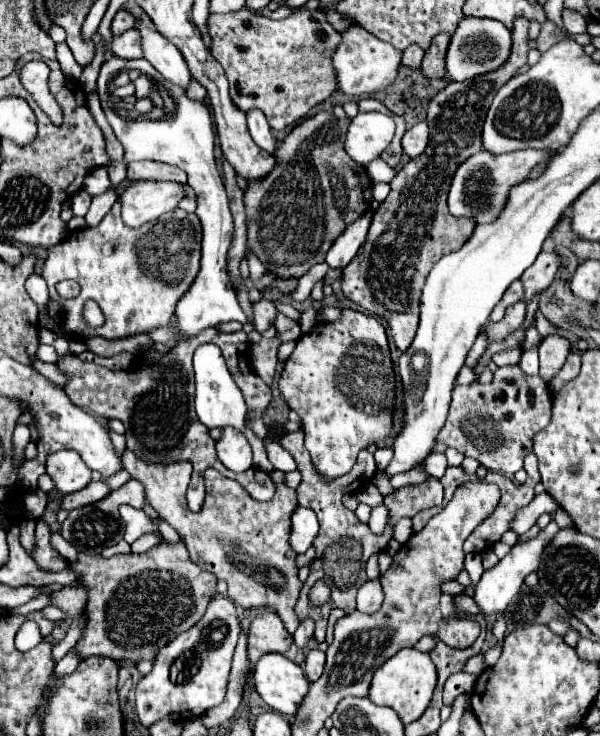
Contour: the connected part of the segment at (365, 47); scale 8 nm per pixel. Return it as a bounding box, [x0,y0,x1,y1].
[333,26,401,96]

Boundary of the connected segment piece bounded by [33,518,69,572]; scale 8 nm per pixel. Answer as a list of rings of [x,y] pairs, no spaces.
[[[41,518],[37,522],[37,530],[35,530],[35,536],[37,536],[37,550],[33,554],[35,562],[45,568],[45,570],[51,570],[51,572],[59,572],[59,570],[65,570],[69,566],[69,562],[51,546],[51,528],[49,524]]]

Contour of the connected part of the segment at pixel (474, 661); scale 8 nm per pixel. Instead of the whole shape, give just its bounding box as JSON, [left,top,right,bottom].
[465,654,485,674]

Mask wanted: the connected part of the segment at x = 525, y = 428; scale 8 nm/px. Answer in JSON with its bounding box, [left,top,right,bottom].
[437,364,553,474]

